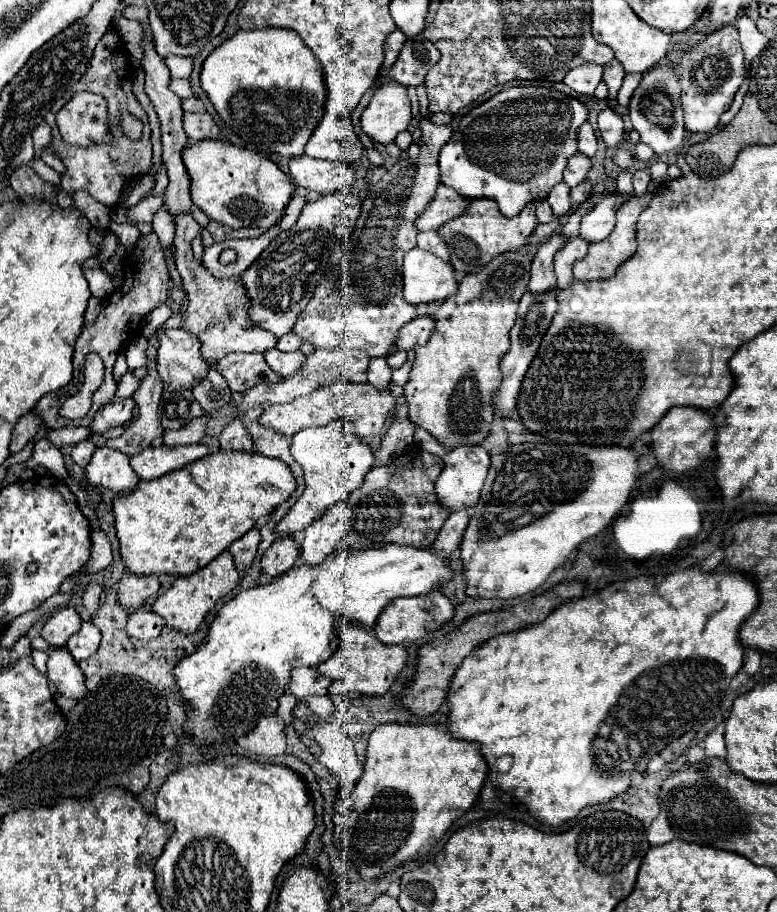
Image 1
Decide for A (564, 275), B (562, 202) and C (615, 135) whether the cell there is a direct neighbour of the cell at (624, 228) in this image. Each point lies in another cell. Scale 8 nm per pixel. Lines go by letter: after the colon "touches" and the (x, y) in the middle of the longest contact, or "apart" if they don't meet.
A: touches (577, 260)
B: apart
C: apart

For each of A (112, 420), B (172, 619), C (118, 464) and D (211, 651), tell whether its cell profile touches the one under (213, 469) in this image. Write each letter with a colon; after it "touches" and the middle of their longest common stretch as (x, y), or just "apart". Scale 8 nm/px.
A: apart
B: touches (204, 565)
C: touches (131, 490)
D: apart

